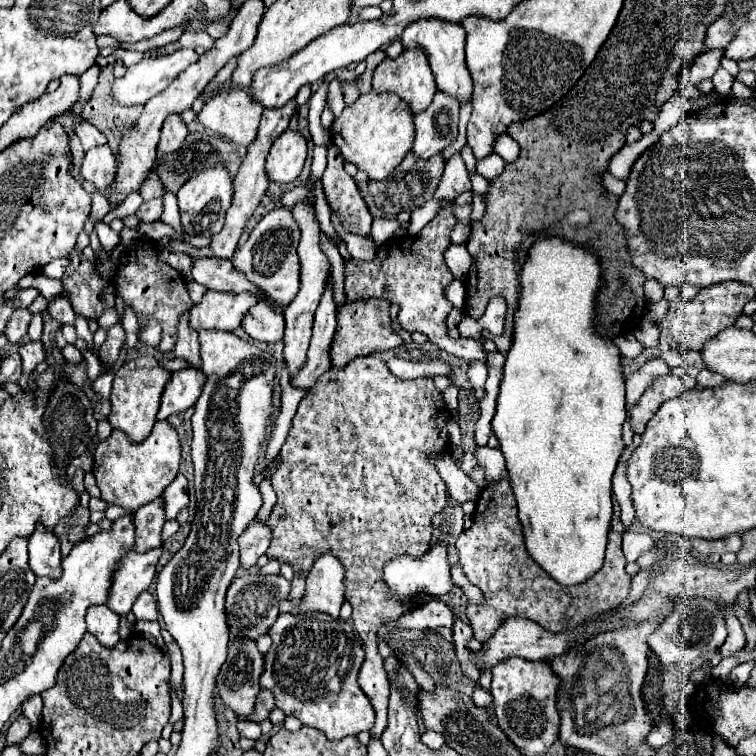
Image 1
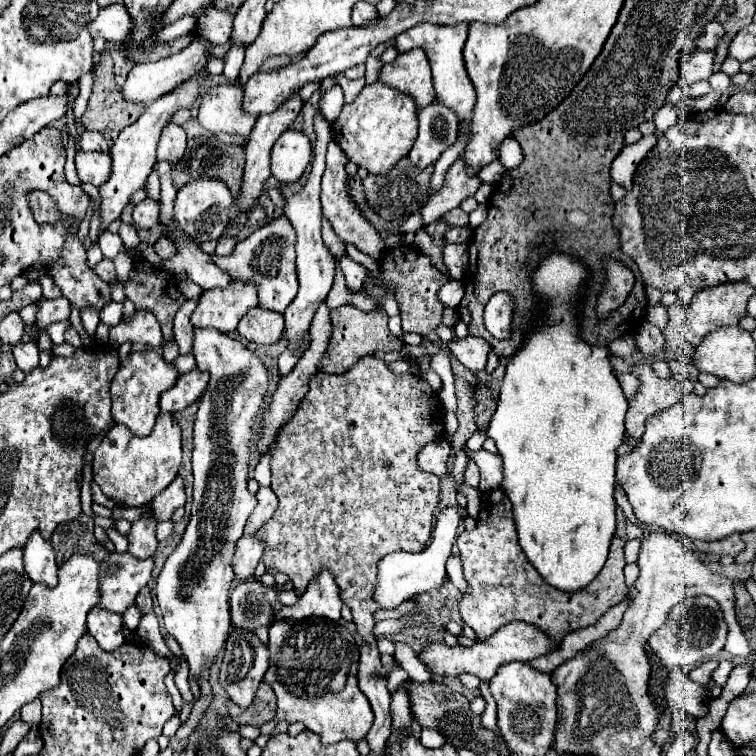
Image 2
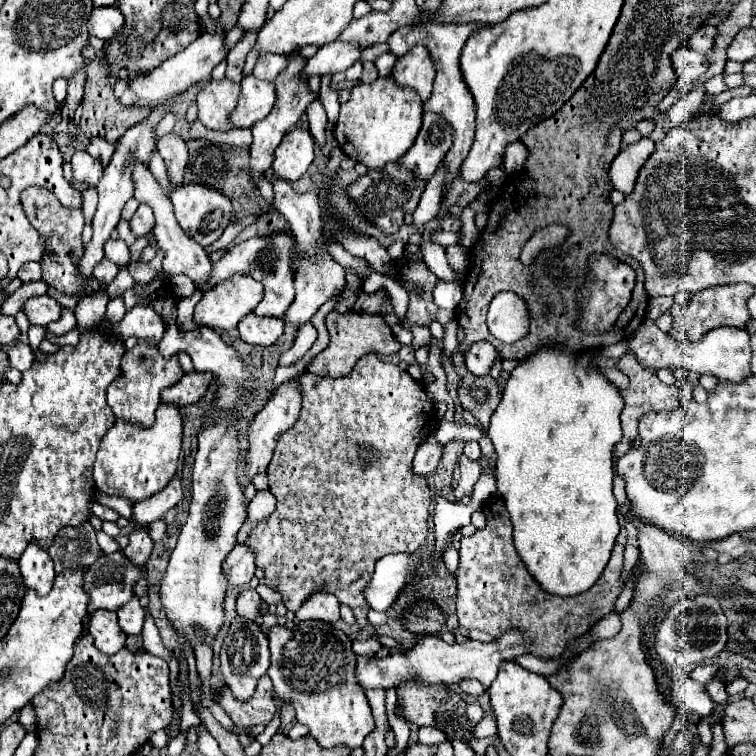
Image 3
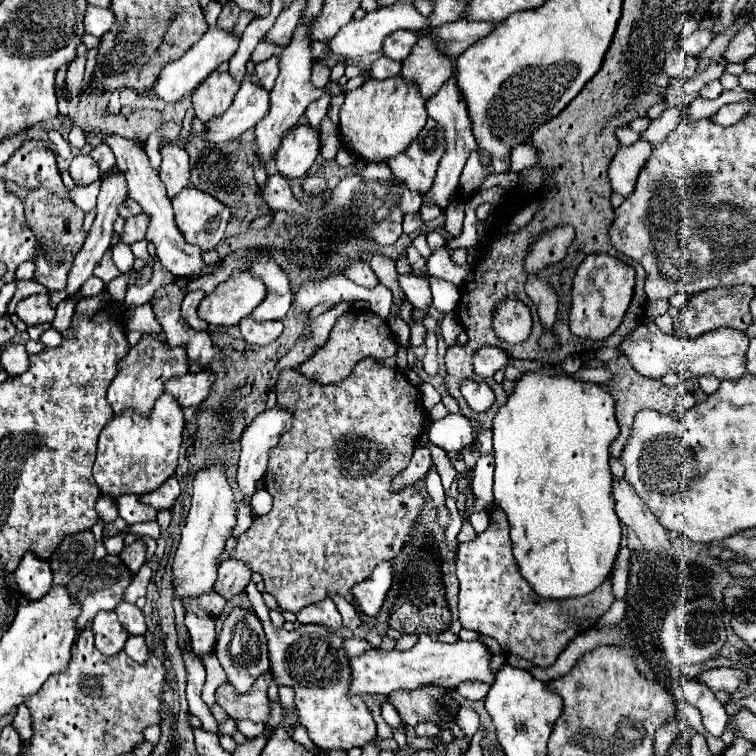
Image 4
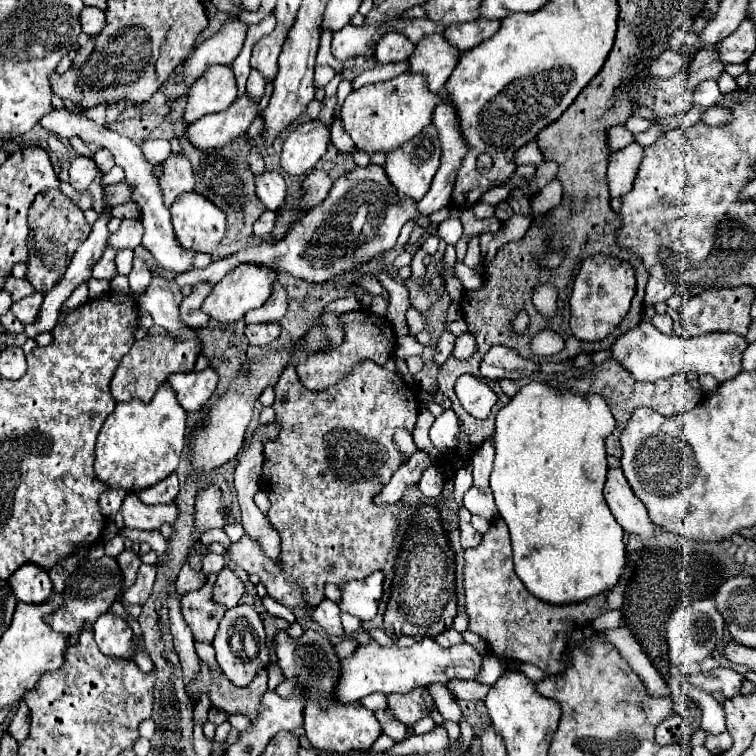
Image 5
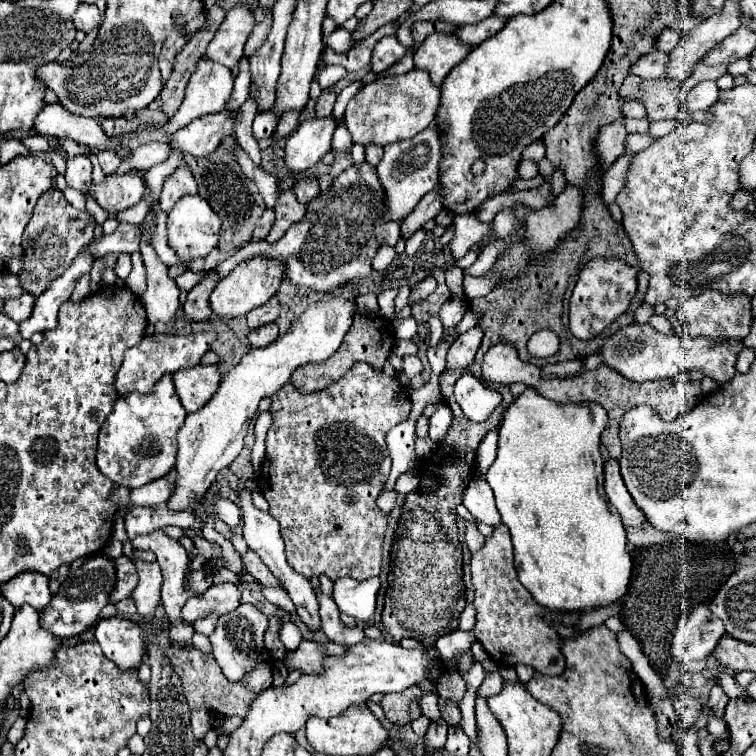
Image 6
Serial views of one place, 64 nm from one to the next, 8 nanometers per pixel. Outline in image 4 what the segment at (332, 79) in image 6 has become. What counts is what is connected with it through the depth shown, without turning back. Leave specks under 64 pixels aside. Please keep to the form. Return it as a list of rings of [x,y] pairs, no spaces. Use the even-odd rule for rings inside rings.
[[[314,66],[312,70],[312,84],[314,88],[324,88],[328,84],[328,76],[330,76],[330,70],[322,68],[322,66]]]

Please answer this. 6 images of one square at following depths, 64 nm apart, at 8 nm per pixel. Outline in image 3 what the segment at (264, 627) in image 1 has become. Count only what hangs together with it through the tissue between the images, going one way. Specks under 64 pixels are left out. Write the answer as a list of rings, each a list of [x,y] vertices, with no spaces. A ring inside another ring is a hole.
[[[248,588],[238,594],[236,598],[236,614],[244,620],[252,620],[256,624],[262,624],[262,610],[260,610],[262,598],[256,590]]]

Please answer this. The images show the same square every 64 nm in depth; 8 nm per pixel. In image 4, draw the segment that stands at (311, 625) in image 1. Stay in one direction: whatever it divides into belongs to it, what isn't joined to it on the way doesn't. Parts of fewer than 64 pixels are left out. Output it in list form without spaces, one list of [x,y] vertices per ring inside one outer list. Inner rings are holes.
[[[270,618],[260,620],[268,638],[268,650],[270,650],[270,662],[272,662],[272,676],[276,680],[278,686],[286,686],[292,684],[294,692],[296,692],[296,712],[298,712],[298,722],[302,726],[306,726],[310,740],[320,748],[320,750],[350,750],[354,746],[362,748],[362,744],[374,740],[376,736],[376,722],[368,710],[368,706],[364,704],[364,700],[360,696],[350,696],[350,658],[344,656],[344,638],[340,634],[336,634],[330,628],[324,628],[320,624],[300,624],[298,628],[294,628],[292,632],[284,630],[284,628],[274,628],[274,624],[270,622]]]

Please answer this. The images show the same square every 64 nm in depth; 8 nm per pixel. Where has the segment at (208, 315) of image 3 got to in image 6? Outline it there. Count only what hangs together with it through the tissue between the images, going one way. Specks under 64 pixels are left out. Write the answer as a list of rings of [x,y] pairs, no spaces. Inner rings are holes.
[[[252,258],[242,264],[238,264],[226,278],[218,282],[210,296],[210,310],[220,318],[238,318],[248,314],[250,310],[266,304],[280,286],[280,280],[284,276],[284,266],[278,260],[266,260],[266,258]]]

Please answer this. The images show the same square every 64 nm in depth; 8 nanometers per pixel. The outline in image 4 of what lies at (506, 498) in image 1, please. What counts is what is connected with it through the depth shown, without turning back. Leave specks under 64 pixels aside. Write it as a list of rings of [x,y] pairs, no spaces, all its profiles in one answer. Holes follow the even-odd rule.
[[[492,506],[488,528],[470,542],[458,546],[456,556],[456,576],[460,580],[458,594],[458,620],[462,628],[476,630],[496,638],[502,652],[524,656],[536,666],[552,666],[558,654],[574,640],[578,634],[592,630],[596,622],[608,612],[614,602],[612,576],[608,576],[596,590],[580,598],[552,600],[538,596],[530,584],[520,576],[518,564],[512,554],[510,524],[504,510]]]

